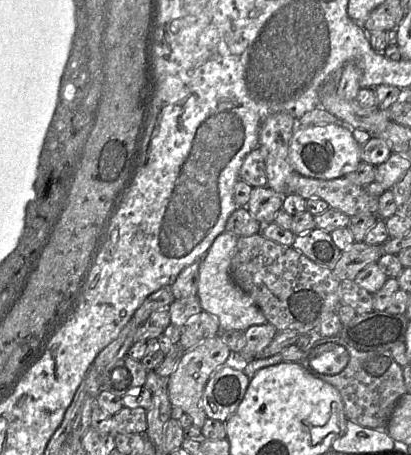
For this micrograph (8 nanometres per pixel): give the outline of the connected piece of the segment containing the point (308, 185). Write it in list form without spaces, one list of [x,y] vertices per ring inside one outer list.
[[[293,170],[287,178],[287,195],[297,193],[303,198],[321,198],[330,207],[347,215],[367,212],[377,214],[379,197],[370,194],[365,186],[357,185],[345,177],[317,179]]]

